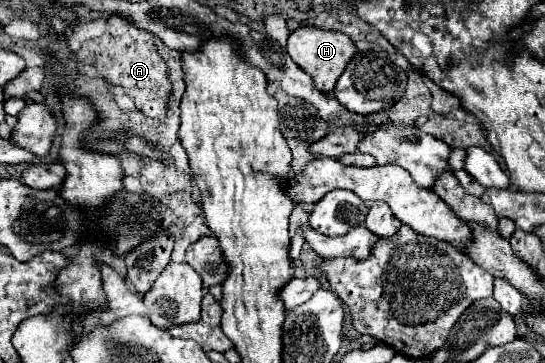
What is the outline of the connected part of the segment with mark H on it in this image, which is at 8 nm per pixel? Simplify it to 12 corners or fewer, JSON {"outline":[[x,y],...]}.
{"outline":[[318,27],[290,33],[286,51],[332,91],[356,45]]}

